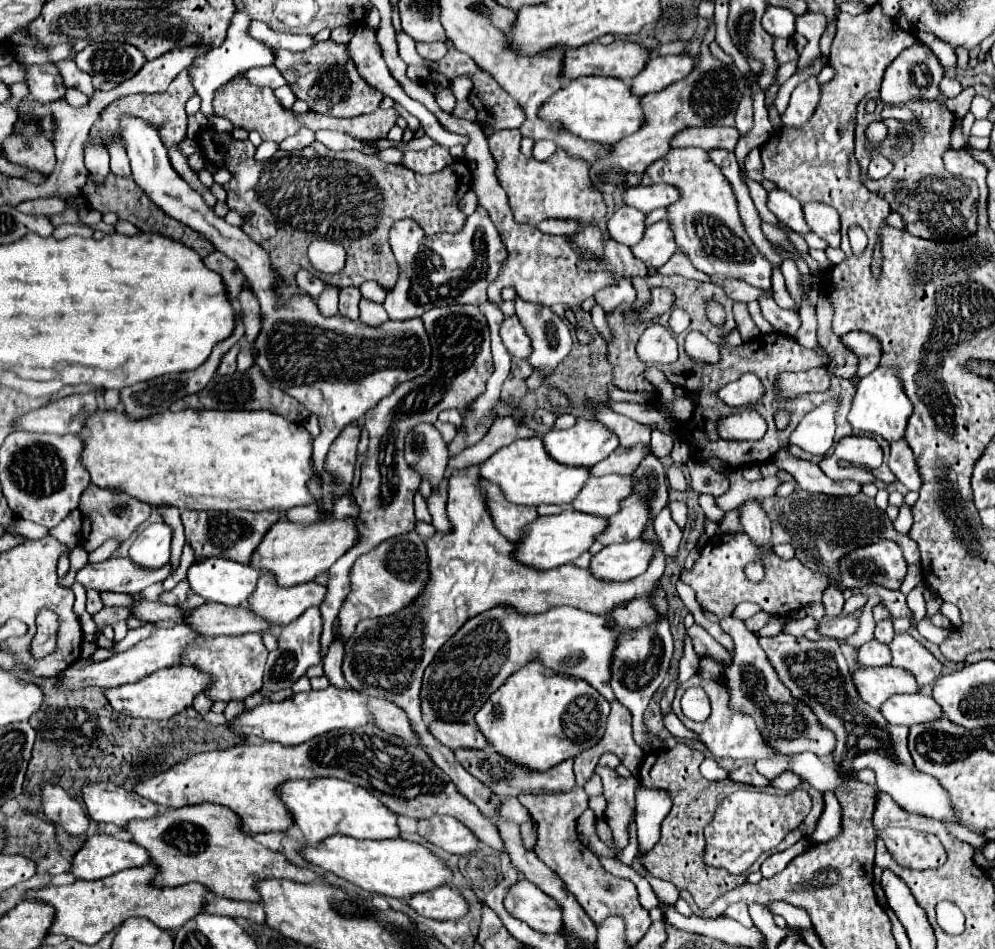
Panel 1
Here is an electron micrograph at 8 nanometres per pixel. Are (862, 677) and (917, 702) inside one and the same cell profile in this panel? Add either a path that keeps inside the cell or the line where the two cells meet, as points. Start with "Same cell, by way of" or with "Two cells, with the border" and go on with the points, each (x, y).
Two cells, with the border (878, 710), (880, 708), (880, 705), (883, 705), (890, 697), (896, 696), (897, 694), (912, 694), (919, 692)

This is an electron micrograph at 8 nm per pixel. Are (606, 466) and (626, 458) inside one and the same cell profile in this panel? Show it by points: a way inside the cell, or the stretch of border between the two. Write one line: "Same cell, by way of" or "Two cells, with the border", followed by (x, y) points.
Same cell, by way of (616, 465)

